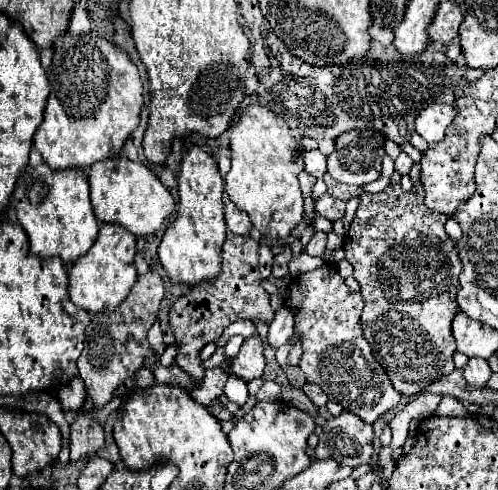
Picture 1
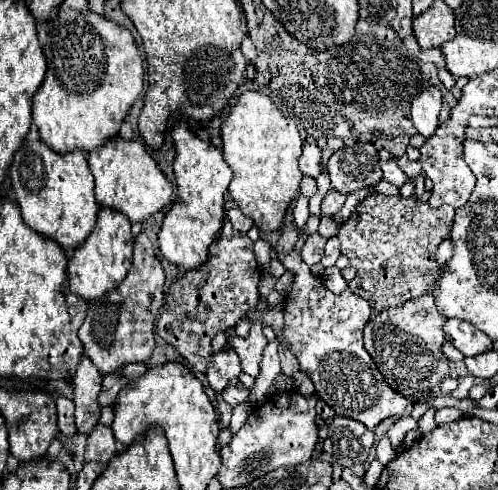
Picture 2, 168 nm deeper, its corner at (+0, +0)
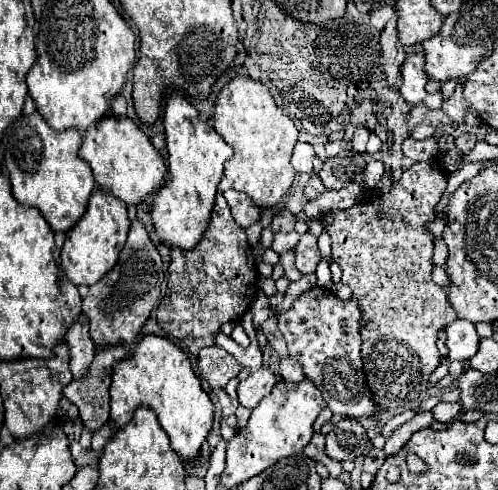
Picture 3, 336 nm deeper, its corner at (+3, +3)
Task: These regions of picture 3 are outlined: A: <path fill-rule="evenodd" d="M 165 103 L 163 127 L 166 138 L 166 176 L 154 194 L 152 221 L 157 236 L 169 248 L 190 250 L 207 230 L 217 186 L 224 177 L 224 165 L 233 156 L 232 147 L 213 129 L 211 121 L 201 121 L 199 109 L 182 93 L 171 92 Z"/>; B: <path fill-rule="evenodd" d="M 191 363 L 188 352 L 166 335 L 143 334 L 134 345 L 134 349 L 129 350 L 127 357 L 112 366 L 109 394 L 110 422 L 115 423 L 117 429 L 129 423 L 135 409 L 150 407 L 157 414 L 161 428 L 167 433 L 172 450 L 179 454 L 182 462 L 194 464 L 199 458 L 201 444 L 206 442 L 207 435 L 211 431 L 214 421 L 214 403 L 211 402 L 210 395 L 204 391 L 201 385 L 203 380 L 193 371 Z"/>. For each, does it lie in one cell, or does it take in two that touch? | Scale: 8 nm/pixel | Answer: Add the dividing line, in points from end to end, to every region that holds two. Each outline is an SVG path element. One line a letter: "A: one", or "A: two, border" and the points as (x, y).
A: one
B: one

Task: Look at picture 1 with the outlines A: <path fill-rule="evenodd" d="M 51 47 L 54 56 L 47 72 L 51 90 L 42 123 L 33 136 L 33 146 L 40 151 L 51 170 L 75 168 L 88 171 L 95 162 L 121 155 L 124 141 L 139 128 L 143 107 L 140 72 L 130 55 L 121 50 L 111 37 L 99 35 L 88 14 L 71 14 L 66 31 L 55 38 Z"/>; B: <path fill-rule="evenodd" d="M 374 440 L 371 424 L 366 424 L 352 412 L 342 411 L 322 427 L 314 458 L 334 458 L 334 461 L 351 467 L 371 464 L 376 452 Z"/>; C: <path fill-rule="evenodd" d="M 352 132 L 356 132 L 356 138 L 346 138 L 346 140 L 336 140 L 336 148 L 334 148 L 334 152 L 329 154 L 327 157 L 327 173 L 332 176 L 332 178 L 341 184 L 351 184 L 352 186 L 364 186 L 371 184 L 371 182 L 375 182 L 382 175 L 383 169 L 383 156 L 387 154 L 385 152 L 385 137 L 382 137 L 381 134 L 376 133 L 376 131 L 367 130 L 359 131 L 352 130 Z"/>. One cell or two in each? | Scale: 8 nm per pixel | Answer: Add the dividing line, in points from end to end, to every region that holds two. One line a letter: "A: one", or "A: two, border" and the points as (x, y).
A: one
B: one
C: one

